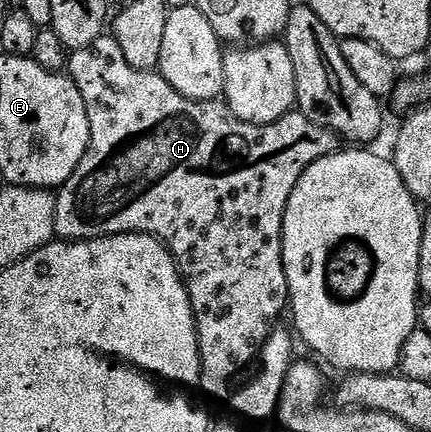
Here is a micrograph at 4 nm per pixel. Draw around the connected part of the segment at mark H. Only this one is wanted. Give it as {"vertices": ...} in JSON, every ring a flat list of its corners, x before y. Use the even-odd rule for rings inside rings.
{"vertices":[[105,33,93,45,85,49,70,52,67,61,67,71,71,80,77,85,81,97,85,101,85,109,89,113,89,129,91,140,85,157,81,157,81,165,69,177,69,181,58,188,55,195,55,233,60,240,78,241,80,239,101,239,104,235,130,235,142,233,152,235,166,245,175,263,179,266,179,273,183,276,183,283,187,286,189,301,193,305,197,337,199,338,199,352,201,353,201,373,199,386,202,394,212,395,215,399,226,400,232,394,231,382,259,358,259,350,265,345,269,333,280,326,283,313,288,310,289,296,287,294,287,278,283,268,283,222,285,209,289,205,289,197,293,189,297,189,297,181,317,161,326,155,334,155,340,150,341,139,334,131,327,127,309,121,309,117,298,113,281,116,277,121,266,123,264,127,256,123,241,121,232,113,230,107,223,101,210,99,190,99,173,89,169,81,160,75,158,70,142,71,133,69,129,61,125,61,125,53,121,53,121,45,110,34]]}

